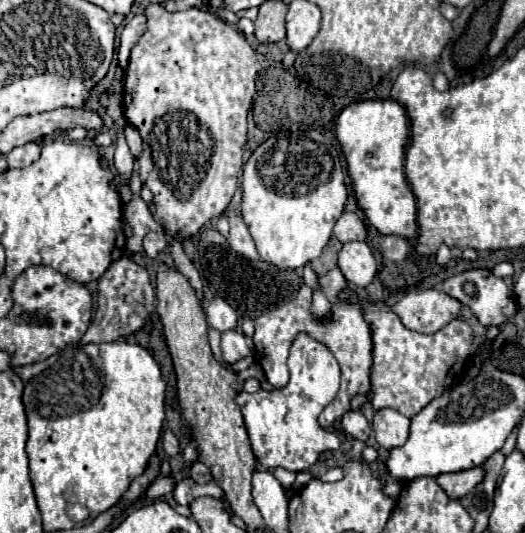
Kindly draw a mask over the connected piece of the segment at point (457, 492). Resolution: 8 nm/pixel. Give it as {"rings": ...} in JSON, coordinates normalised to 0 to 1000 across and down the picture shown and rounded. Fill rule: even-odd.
{"rings":[[[909,874],[867,889],[840,889],[829,901],[851,923],[851,931],[882,934],[890,923],[897,923],[897,916],[905,916],[905,908],[912,908],[912,901],[920,901],[920,893],[924,893],[924,878]]]}

